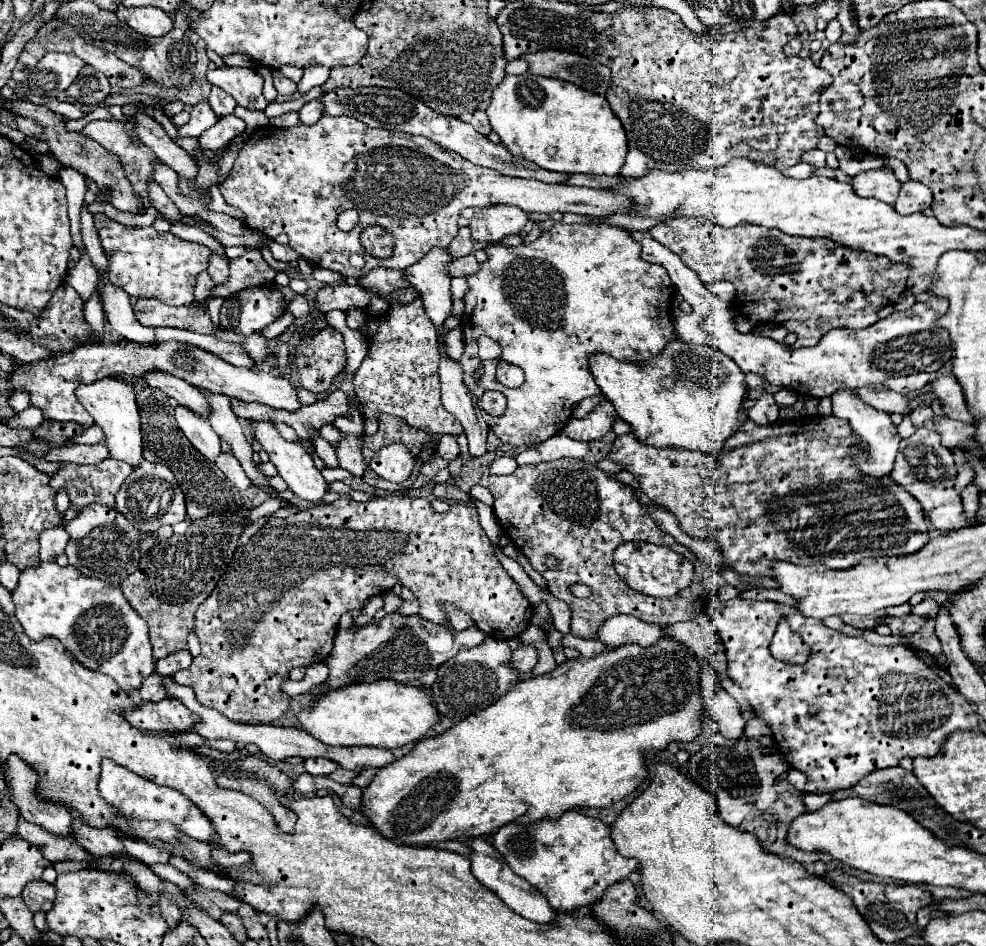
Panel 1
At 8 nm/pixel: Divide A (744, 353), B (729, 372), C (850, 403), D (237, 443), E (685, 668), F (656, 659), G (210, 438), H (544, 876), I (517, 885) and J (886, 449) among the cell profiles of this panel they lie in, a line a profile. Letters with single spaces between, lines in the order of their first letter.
A
B
C J
D
E F
G
H
I

